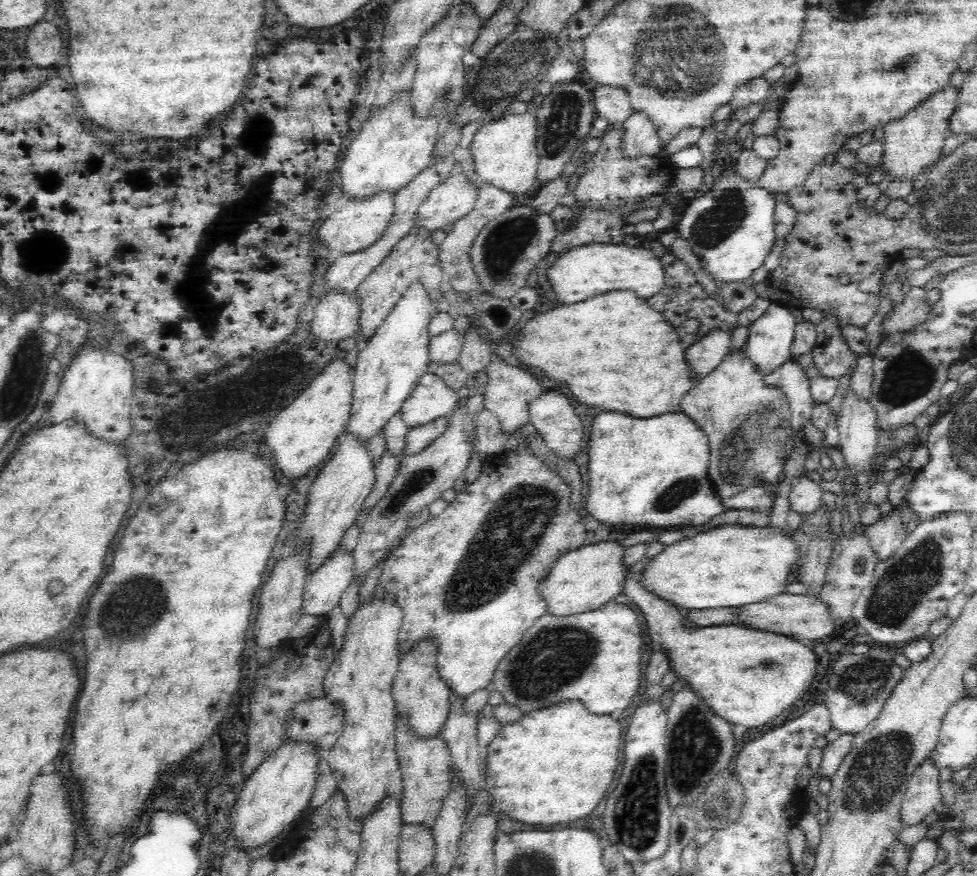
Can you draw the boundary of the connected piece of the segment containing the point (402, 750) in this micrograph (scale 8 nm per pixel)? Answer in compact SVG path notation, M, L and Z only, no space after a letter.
M396 721L395 724L395 749L403 782L402 800L399 808L401 822L403 825L419 824L423 826L423 828L431 829L436 822L438 813L444 803L444 798L446 798L446 794L448 794L453 780L451 771L449 770L450 755L448 749L446 745L444 745L440 734L426 741L426 739L418 739L417 736L413 736L413 734L407 730L405 722Z

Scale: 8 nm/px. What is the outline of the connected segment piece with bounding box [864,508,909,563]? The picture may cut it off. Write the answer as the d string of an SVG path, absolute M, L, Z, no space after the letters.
M894 508L890 514L882 517L878 522L867 526L864 531L867 544L876 557L878 563L890 558L909 534L902 524L900 512Z

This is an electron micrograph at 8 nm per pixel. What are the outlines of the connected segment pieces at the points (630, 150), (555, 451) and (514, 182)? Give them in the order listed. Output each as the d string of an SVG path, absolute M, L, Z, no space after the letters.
M633 112L632 116L621 126L624 126L622 153L626 157L635 157L641 154L657 155L663 150L658 127L654 125L646 112Z
M560 394L540 396L529 406L529 422L552 455L574 459L582 444L582 424Z
M528 112L502 117L492 123L484 122L468 148L474 157L478 180L512 194L515 198L530 192L538 184L539 154L537 153L536 116Z

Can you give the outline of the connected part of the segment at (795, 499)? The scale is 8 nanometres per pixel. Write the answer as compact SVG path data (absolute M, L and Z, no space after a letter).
M798 477L792 480L788 503L792 512L802 516L816 513L823 504L823 490L814 480L807 477Z

